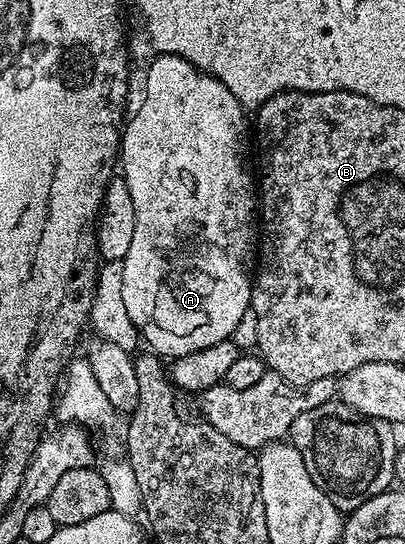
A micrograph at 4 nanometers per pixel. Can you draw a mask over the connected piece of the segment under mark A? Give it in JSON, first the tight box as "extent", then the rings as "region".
{"extent":[117,55,257,358],"region":[[[160,55],[159,60],[155,60],[147,68],[147,93],[143,96],[143,101],[139,104],[139,109],[135,113],[130,113],[129,119],[121,128],[121,168],[123,164],[123,172],[121,179],[129,186],[129,194],[133,197],[133,214],[137,214],[137,223],[133,230],[133,242],[129,245],[129,254],[125,254],[125,258],[121,261],[123,273],[118,273],[117,278],[121,282],[121,302],[125,302],[125,310],[129,314],[129,318],[133,318],[135,328],[139,332],[140,337],[144,341],[147,340],[152,349],[160,357],[178,358],[196,352],[197,350],[205,350],[209,346],[213,346],[222,340],[230,340],[233,330],[237,330],[237,322],[241,322],[241,318],[251,307],[251,286],[253,283],[253,265],[257,260],[257,180],[251,177],[251,168],[247,165],[247,116],[243,104],[219,81],[216,76],[202,72],[200,68],[193,68],[189,62],[185,62],[179,56]]]}

